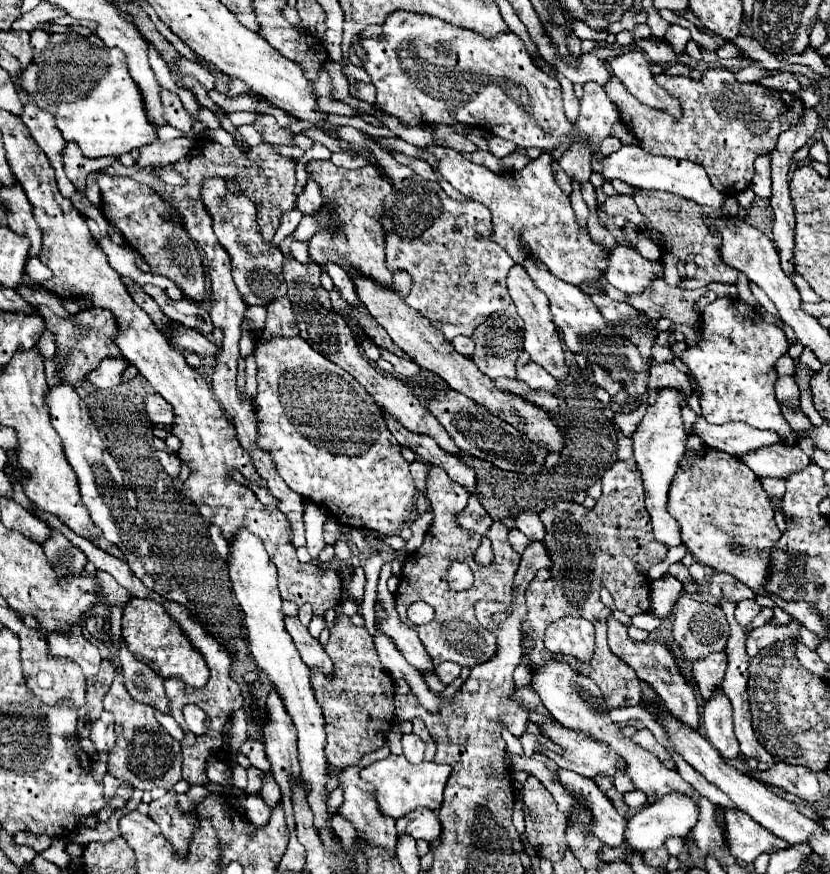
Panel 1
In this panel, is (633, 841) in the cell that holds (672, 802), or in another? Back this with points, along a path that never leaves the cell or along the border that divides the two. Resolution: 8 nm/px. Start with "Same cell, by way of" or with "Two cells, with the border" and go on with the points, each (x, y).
Same cell, by way of (658, 829)

